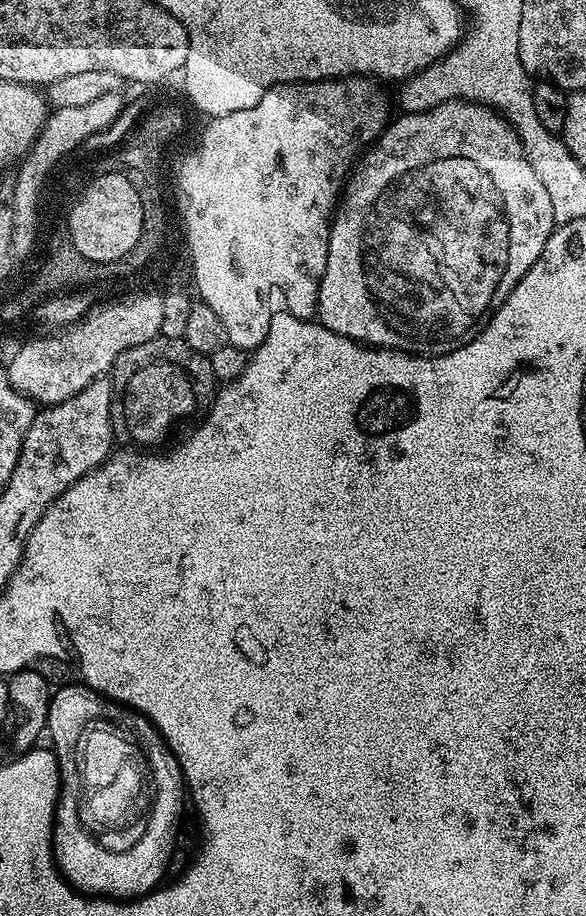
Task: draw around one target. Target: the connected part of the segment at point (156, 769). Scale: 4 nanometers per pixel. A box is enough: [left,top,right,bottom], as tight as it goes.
[52,691,186,900]

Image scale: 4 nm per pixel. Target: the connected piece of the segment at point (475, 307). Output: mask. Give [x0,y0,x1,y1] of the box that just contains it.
[318,100,557,356]

